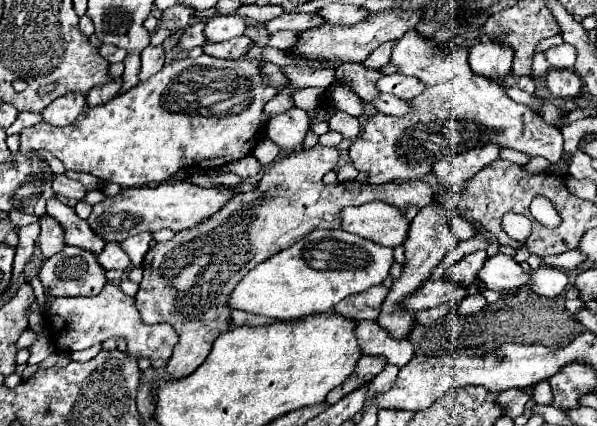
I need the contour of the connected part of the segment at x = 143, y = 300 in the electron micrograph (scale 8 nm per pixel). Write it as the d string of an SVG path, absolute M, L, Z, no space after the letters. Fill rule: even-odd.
M314 146L312 150L300 150L284 156L282 160L276 160L268 170L264 170L264 176L258 180L256 188L250 192L240 192L228 206L222 206L208 222L200 222L200 226L192 226L184 232L178 232L168 242L158 242L156 248L148 250L144 256L142 268L144 278L140 282L138 290L138 312L142 316L144 324L158 324L168 322L178 332L178 344L174 348L174 354L168 362L168 374L170 378L182 378L192 374L208 356L212 342L218 334L228 332L232 328L230 314L232 308L228 306L228 294L240 278L244 278L246 272L250 272L260 262L268 260L270 256L278 254L280 250L292 246L294 242L308 236L312 230L318 228L340 228L338 212L344 206L362 206L366 202L386 202L390 206L400 208L406 212L410 206L426 206L432 200L432 188L422 180L408 180L408 182L388 182L388 184L368 184L358 181L326 185L322 182L324 174L334 170L336 166L336 148L326 146Z

